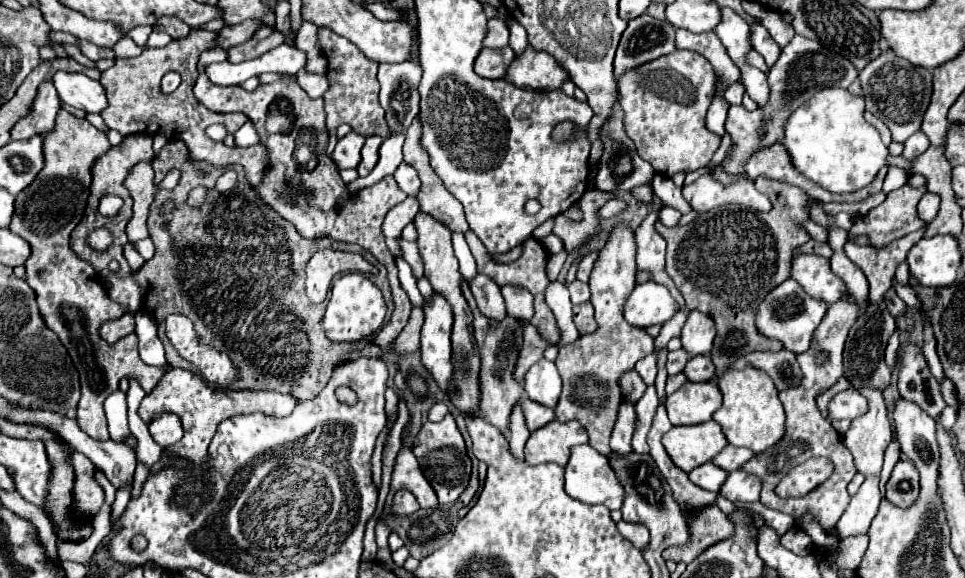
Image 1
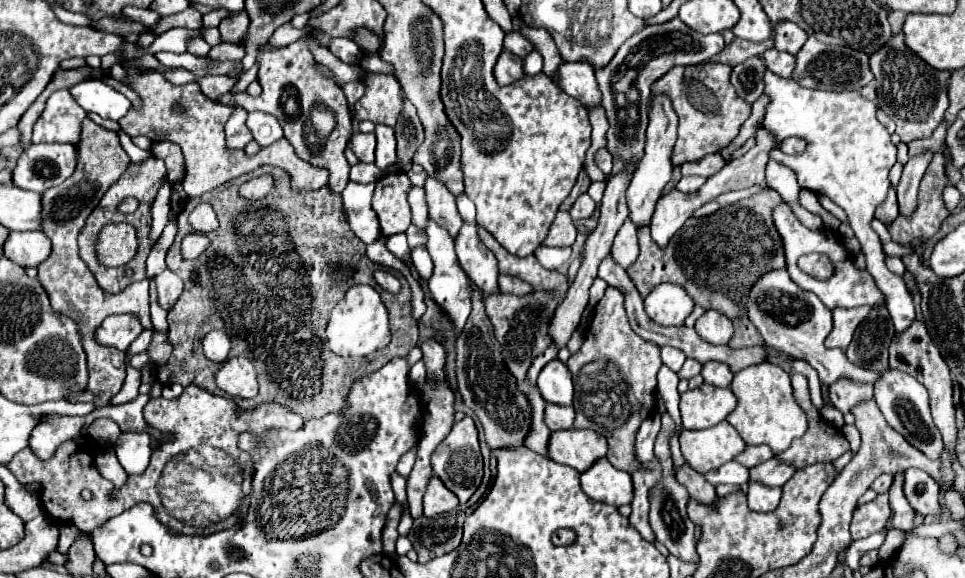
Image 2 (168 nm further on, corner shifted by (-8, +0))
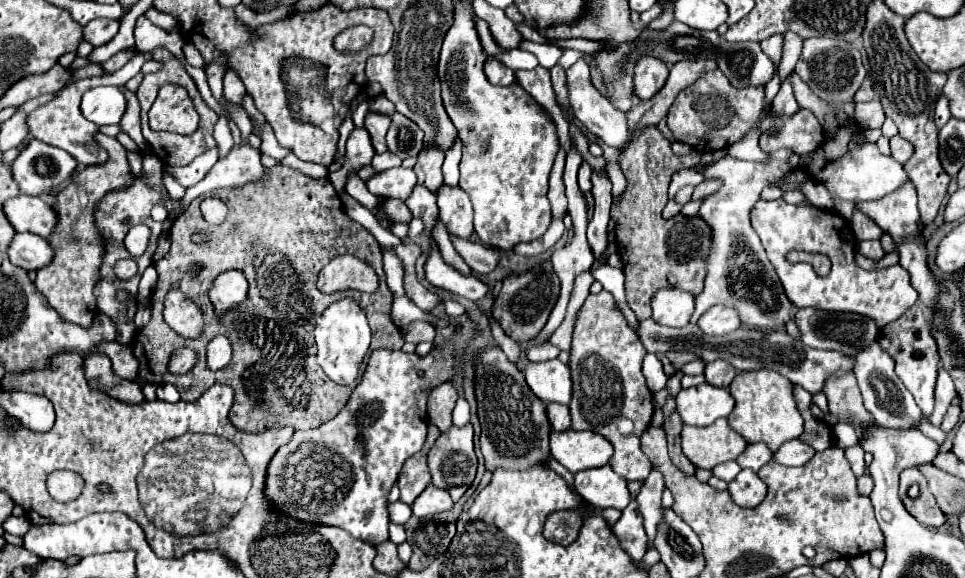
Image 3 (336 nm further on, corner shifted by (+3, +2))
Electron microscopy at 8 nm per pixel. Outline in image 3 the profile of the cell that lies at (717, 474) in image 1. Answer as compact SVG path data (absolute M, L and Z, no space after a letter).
M725 461L725 463L719 463L717 467L713 467L713 475L727 481L727 483L733 481L739 471L741 471L741 467L735 461Z

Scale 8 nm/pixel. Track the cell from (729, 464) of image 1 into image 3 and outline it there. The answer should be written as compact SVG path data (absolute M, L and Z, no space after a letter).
M751 443L751 445L747 445L747 449L735 461L739 463L741 469L759 471L767 461L771 461L771 457L773 457L773 453L771 453L771 449L767 449L767 445Z

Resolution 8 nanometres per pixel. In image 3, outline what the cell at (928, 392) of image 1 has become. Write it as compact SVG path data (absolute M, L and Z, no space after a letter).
M913 305L903 313L897 321L885 325L879 337L879 345L893 357L895 361L895 373L903 381L903 385L911 391L915 397L919 409L923 415L933 413L933 403L935 403L935 379L937 379L937 369L939 369L939 355L937 355L937 345L935 339L931 337L931 327L927 325L927 315L919 305Z

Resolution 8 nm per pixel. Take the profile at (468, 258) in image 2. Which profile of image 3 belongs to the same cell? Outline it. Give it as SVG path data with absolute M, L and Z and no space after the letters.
M443 185L437 193L439 219L447 227L447 233L459 239L471 239L473 235L473 209L467 193L459 187L451 189Z

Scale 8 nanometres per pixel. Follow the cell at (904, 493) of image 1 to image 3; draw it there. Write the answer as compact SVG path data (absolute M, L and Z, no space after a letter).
M905 469L901 473L901 487L899 497L905 505L905 509L923 525L939 527L945 523L945 515L935 503L935 497L927 489L925 477L915 469Z

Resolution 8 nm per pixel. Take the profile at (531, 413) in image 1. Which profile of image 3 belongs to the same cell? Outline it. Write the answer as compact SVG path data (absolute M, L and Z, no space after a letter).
M547 405L547 417L553 431L565 431L571 427L569 407L567 405Z

